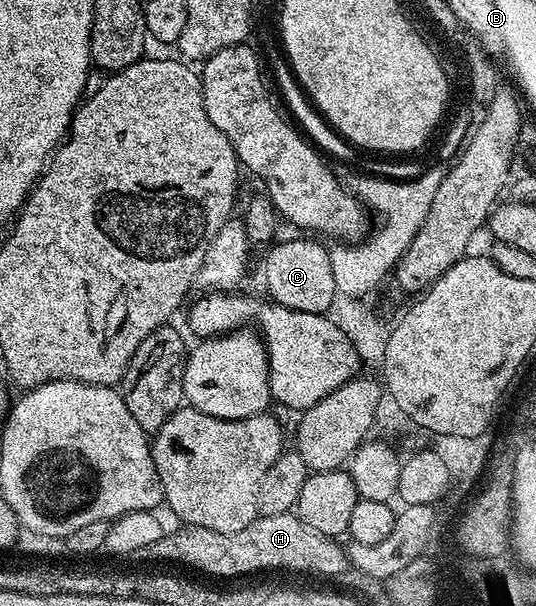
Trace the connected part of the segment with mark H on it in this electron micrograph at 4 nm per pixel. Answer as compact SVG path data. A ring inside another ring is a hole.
M297 513L289 514L262 514L254 519L252 524L248 524L248 528L240 528L240 532L212 532L212 528L200 528L199 526L183 525L182 530L178 530L175 534L167 533L159 542L153 542L148 547L148 554L154 558L167 558L170 562L179 562L182 566L191 566L194 570L203 570L206 574L215 574L218 578L238 578L241 574L254 574L257 570L299 570L302 574L323 574L326 578L334 578L337 574L342 574L348 570L346 552L343 543L338 538L329 538L324 536L324 532L316 532L316 528L312 528L309 524L304 524L304 520L298 518Z

